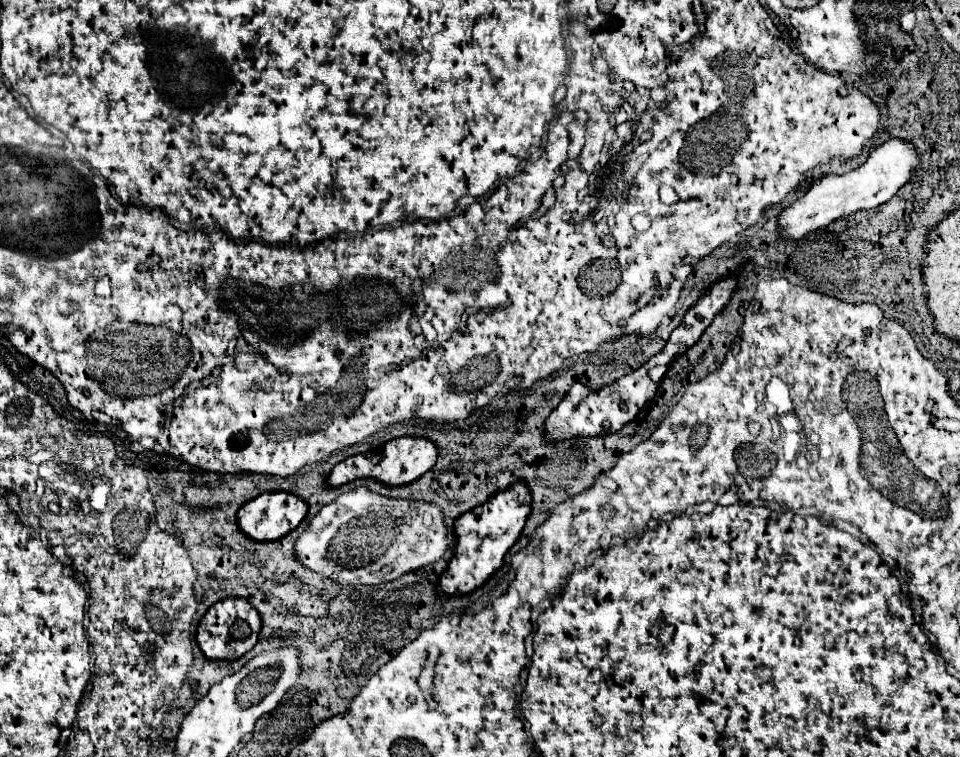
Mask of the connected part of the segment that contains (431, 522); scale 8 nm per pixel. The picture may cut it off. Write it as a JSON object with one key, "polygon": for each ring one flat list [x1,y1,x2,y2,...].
{"polygon":[[357,488,353,492,341,494,335,502,323,506,317,516,309,522,307,530,295,542,295,560,305,568,347,586,377,586,383,582,393,582,407,572,415,572,423,566,437,562,449,548,453,548,453,534,445,528,441,510,435,504,411,502,411,500,389,500,367,488]]}

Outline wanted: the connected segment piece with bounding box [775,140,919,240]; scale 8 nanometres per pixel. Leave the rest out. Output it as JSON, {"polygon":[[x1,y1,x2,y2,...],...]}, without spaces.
{"polygon":[[887,140,885,144,871,150,865,164,851,170,849,174,837,176,837,174,823,174,819,180,811,184,811,188,797,198,793,204,789,204,785,210,781,210,775,216,777,222,777,234,783,240,801,240,805,234,823,230,831,222,845,218,849,214,855,214,859,210,871,210,879,204,885,204,893,194,911,180,911,172,919,164,917,150,911,142,905,140]]}

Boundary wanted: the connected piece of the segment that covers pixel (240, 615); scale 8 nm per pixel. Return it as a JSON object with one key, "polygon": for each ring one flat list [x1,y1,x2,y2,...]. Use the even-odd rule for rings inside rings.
{"polygon":[[229,598,213,604,197,626,197,646,209,660,237,660,249,652,259,636,261,620,257,610,243,598]]}

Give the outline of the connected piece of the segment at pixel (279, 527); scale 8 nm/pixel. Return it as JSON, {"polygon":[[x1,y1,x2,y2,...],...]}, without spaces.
{"polygon":[[267,492,237,512,241,532,257,542,271,542,295,530,307,514,307,504,287,492]]}

